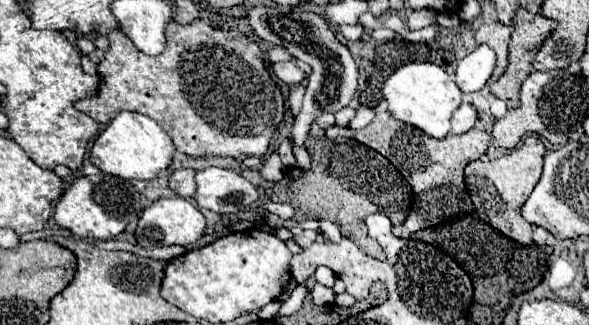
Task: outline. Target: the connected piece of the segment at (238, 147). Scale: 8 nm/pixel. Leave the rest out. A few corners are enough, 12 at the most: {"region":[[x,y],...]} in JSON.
{"region":[[202,20],[120,30],[74,108],[132,110],[188,156],[264,156],[284,114],[258,44]]}

